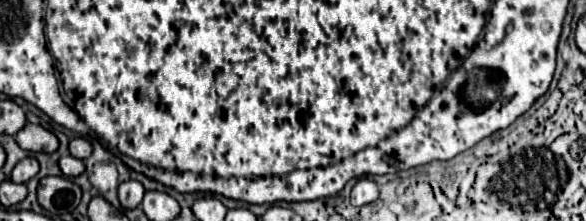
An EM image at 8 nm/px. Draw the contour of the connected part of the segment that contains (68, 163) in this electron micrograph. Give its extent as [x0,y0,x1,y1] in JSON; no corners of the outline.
[59,156,85,176]

